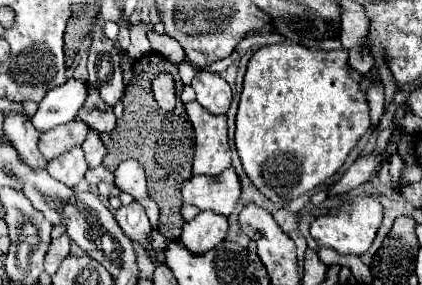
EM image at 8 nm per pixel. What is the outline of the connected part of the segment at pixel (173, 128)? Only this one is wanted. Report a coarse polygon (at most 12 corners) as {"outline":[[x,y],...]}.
{"outline":[[157,52],[133,62],[103,166],[139,160],[159,232],[179,240],[181,184],[195,136],[179,100],[163,112],[151,80],[177,68]]}

